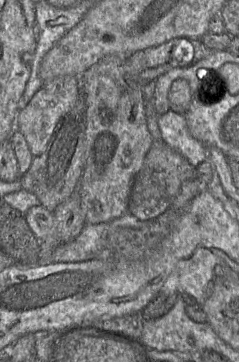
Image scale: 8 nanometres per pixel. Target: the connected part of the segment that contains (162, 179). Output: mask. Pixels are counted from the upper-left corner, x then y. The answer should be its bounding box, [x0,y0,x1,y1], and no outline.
[128,142,196,221]

